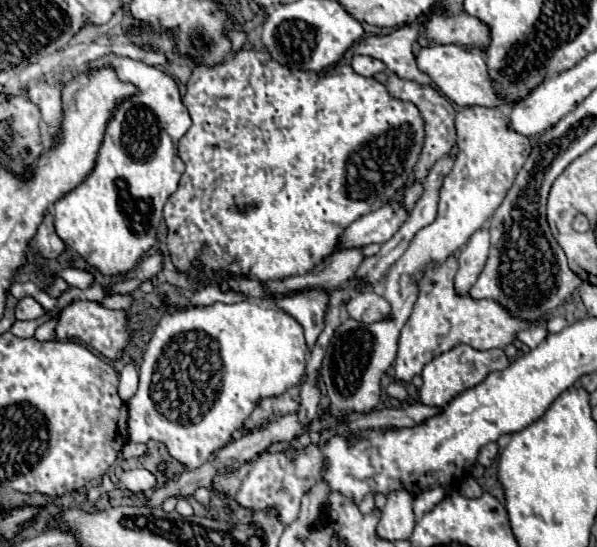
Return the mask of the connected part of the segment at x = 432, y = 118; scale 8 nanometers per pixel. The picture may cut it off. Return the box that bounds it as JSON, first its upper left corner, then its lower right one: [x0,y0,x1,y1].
[384,72,456,212]

